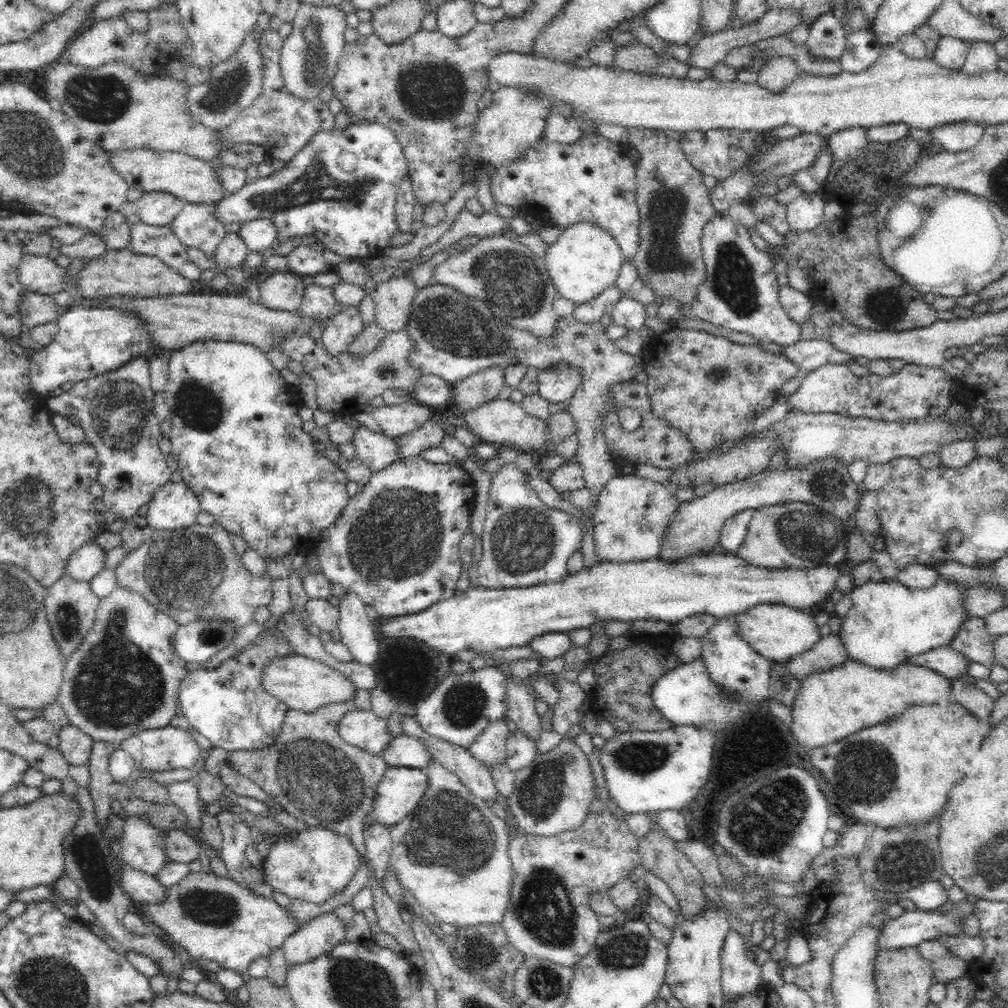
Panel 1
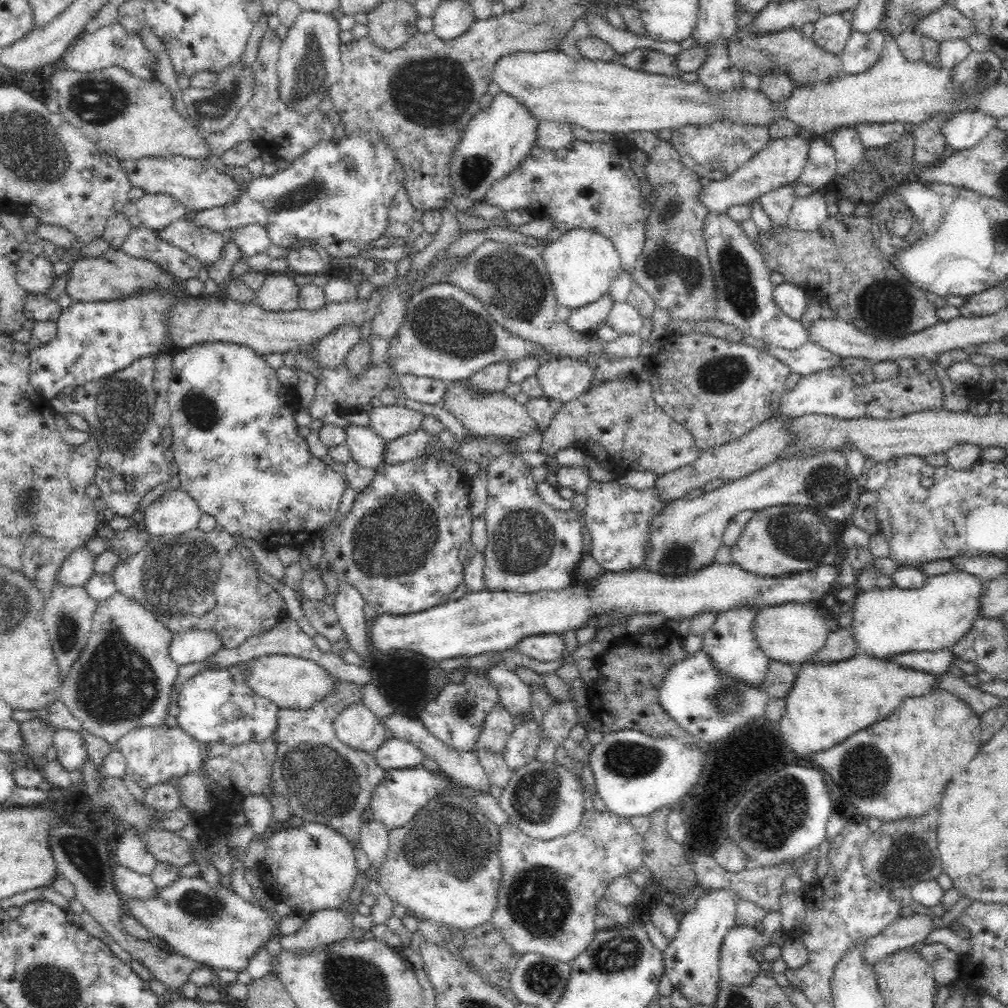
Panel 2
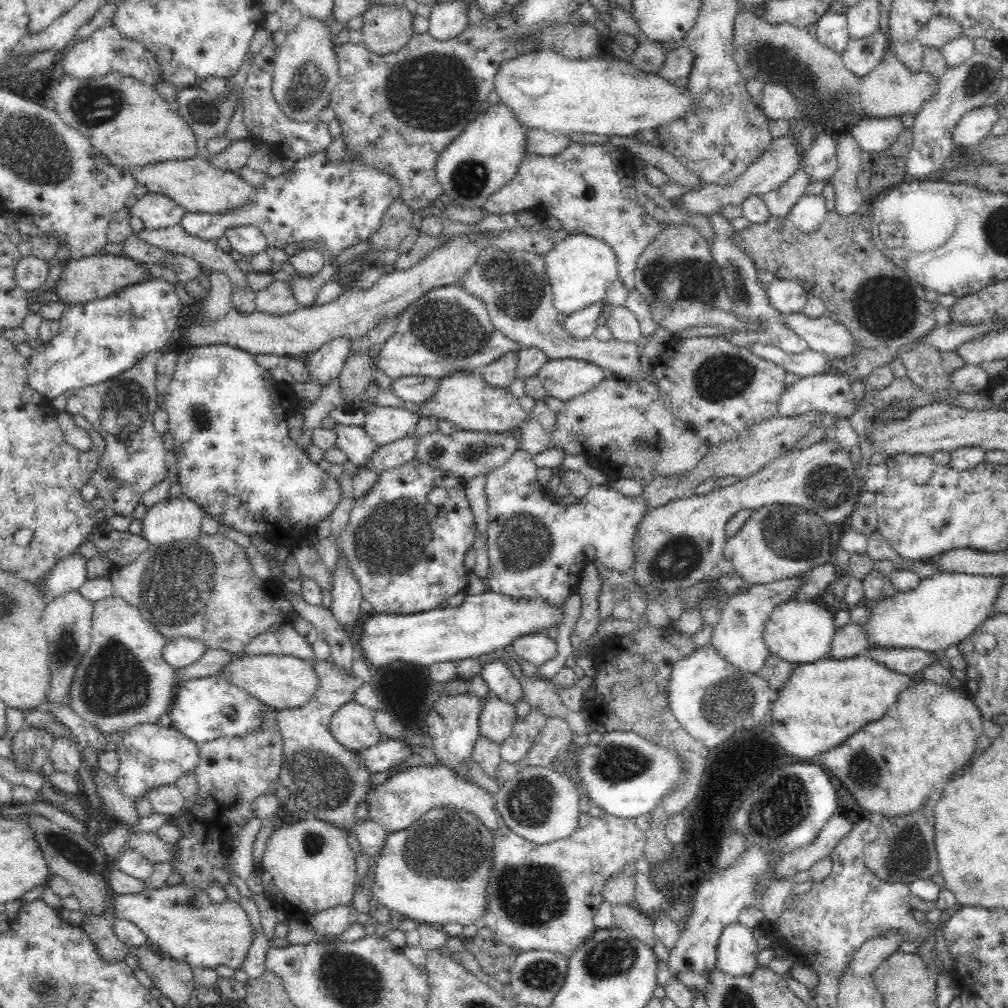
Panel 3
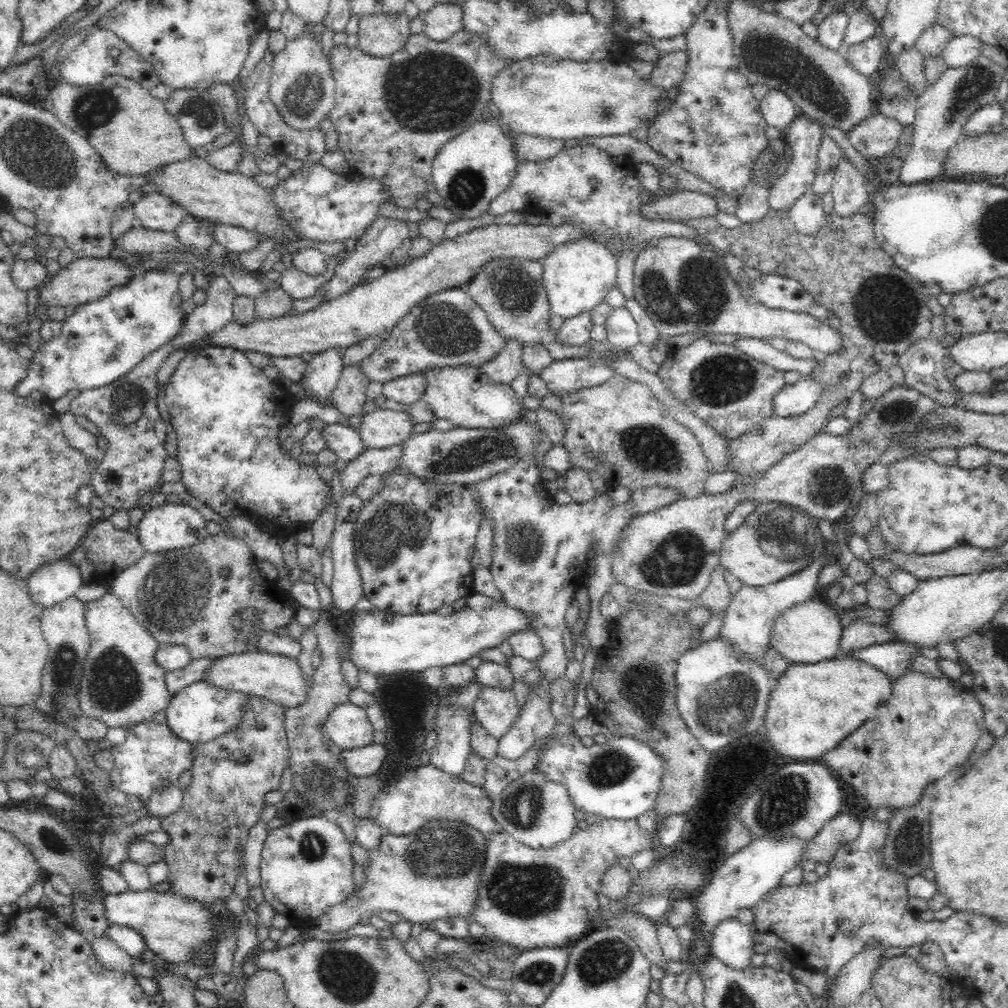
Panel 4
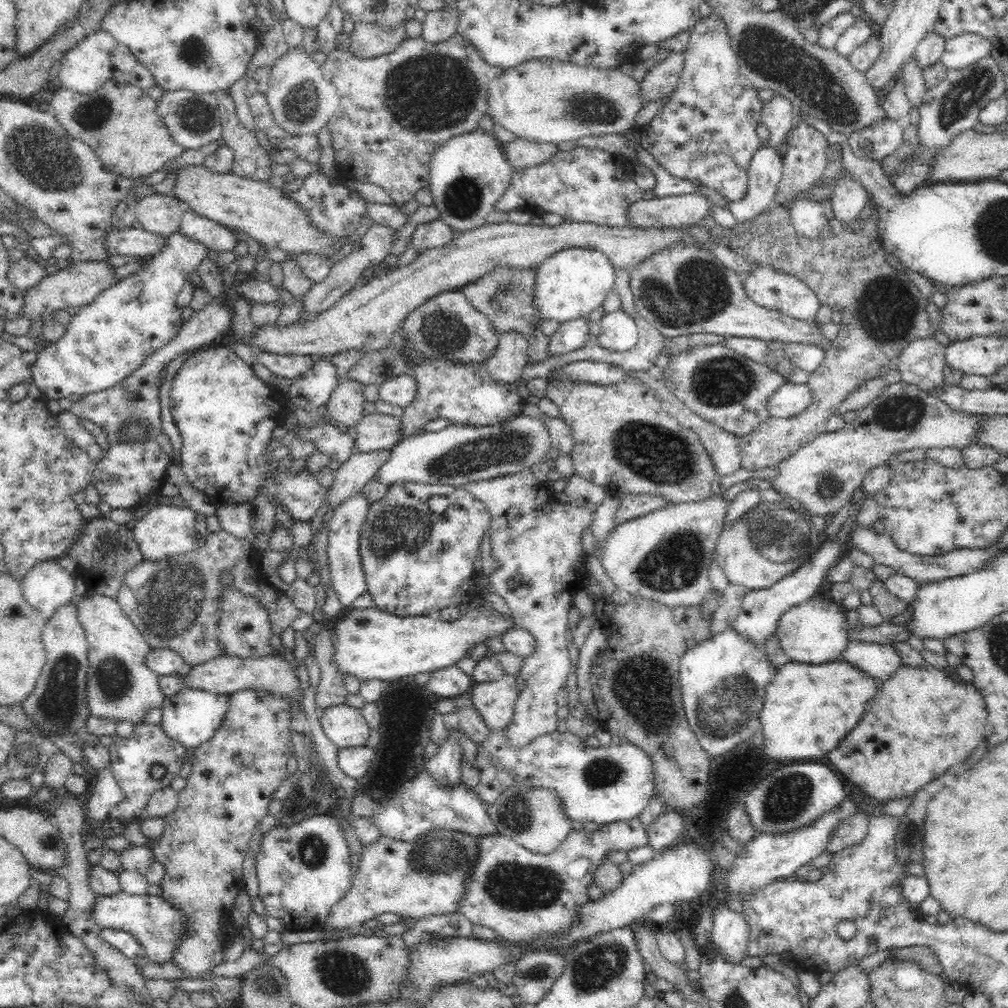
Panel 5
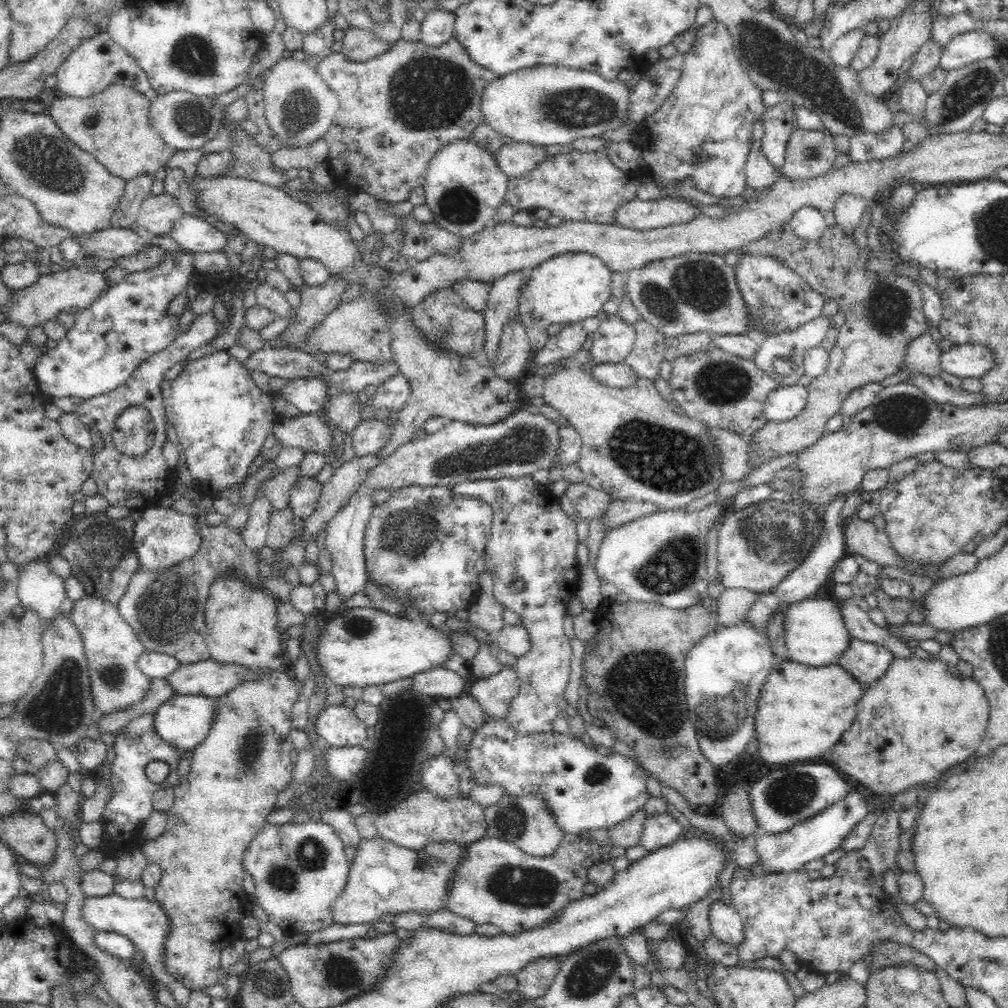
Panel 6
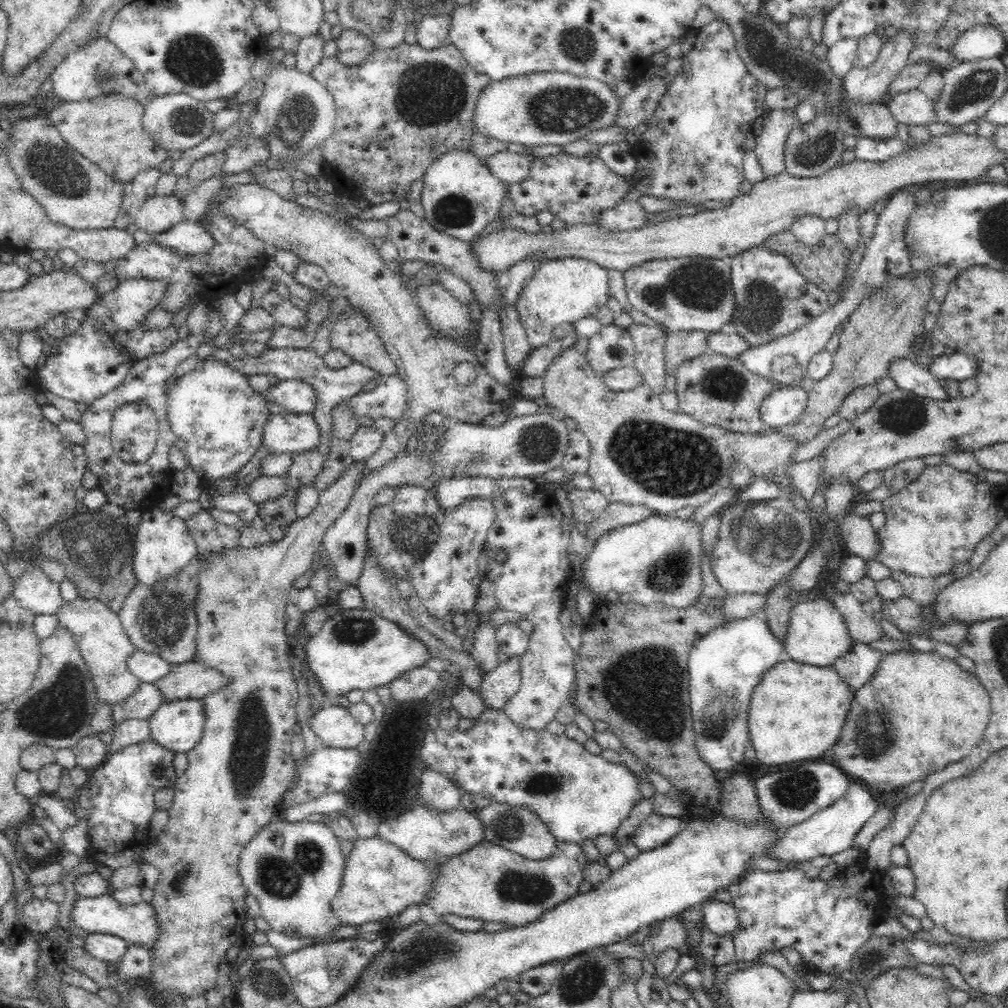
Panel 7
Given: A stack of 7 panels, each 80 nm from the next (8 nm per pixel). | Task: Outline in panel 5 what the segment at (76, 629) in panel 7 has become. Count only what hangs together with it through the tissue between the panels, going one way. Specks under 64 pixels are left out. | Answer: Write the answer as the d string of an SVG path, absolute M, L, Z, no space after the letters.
M86 594L77 602L76 612L88 641L87 703L90 714L116 723L126 720L139 725L144 714L150 708L160 708L165 699L158 690L159 676L144 664L144 658L152 648L113 597Z

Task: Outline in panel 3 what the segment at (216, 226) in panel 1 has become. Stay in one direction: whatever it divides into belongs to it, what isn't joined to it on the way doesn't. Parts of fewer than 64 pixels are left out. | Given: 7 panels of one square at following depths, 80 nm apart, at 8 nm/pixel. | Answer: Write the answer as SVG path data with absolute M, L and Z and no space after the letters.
M179 224L170 228L152 230L145 228L131 234L136 235L140 241L148 245L154 245L158 249L171 253L186 255L212 271L226 273L232 281L232 286L239 290L253 290L248 284L247 272L238 268L236 256L232 252L222 251L216 240L203 241L198 237L191 237L184 233L184 229L180 228Z

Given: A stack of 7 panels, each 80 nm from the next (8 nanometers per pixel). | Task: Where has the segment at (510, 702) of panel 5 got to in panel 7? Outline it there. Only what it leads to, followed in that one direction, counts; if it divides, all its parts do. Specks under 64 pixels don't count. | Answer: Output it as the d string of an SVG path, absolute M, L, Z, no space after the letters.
M509 656L483 676L479 694L490 708L503 708L521 685L521 656Z

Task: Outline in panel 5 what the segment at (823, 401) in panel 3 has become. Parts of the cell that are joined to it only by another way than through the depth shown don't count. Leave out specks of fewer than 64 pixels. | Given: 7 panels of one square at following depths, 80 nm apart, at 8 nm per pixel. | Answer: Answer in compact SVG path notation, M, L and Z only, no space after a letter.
M786 381L774 394L770 395L766 408L768 416L785 419L792 418L808 408L812 402L812 389L805 384Z

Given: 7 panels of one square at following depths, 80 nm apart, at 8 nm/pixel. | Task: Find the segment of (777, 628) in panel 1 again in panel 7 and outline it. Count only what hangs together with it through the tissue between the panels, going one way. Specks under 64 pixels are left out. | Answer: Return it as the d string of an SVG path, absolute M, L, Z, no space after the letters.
M804 599L792 607L789 616L787 639L783 642L784 652L790 659L802 664L827 667L833 666L843 654L854 644L846 621L840 611L828 599Z

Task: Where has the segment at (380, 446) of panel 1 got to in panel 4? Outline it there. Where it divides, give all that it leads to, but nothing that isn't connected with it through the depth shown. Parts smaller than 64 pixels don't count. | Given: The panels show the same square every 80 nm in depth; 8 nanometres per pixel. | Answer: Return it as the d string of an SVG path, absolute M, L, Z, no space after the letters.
M330 424L324 426L320 432L326 442L326 450L332 451L336 454L336 458L341 458L346 463L367 450L360 439L359 432L348 426Z

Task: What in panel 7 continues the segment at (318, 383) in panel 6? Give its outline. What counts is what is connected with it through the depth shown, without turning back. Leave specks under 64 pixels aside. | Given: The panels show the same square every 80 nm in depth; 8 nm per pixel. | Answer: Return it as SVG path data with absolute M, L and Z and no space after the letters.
M279 380L269 386L262 399L266 405L275 404L285 408L288 413L308 414L315 410L316 393L312 387L304 382L294 380Z

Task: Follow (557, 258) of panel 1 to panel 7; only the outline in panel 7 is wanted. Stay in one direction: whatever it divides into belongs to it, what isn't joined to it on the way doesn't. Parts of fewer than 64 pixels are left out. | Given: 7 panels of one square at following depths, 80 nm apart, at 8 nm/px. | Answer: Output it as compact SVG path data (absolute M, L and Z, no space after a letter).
M585 258L548 259L539 264L519 295L515 308L532 349L548 344L553 330L564 323L592 317L610 298L608 271Z

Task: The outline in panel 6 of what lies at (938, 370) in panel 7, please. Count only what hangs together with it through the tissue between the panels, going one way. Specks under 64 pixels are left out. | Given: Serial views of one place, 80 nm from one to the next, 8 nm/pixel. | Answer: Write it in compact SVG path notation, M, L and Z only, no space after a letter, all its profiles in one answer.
M956 345L940 356L941 374L952 374L960 379L980 379L993 365L991 350L984 345Z

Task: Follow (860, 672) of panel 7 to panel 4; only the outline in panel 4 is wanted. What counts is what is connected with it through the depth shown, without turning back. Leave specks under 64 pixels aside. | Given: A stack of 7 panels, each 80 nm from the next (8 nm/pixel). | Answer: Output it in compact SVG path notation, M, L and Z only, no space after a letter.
M890 641L850 650L846 656L866 662L894 680L911 670L910 656L916 652L919 652L918 646L911 642Z

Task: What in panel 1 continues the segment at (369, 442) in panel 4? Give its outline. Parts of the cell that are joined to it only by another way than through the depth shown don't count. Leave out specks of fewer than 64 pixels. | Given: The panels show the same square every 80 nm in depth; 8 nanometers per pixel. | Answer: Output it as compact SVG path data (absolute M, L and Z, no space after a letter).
M414 400L402 404L374 407L371 415L387 438L400 438L423 426L433 415L429 406Z

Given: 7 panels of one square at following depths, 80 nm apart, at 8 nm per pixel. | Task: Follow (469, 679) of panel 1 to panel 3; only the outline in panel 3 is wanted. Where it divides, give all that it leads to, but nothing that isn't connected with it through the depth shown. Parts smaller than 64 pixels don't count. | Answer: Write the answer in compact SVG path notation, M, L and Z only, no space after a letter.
M468 693L458 695L442 695L438 702L430 709L426 717L427 734L432 739L432 751L436 757L436 764L444 765L448 770L456 772L459 766L471 759L474 742L478 738L482 698Z

